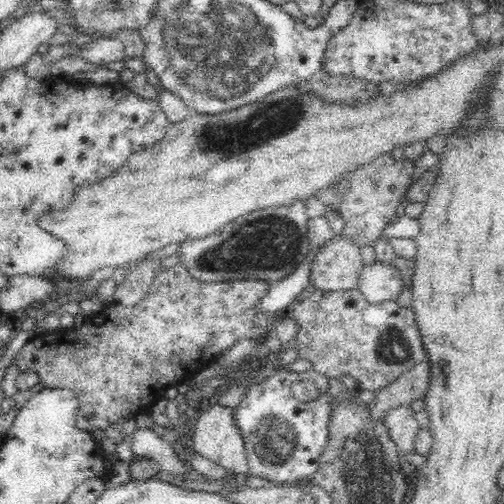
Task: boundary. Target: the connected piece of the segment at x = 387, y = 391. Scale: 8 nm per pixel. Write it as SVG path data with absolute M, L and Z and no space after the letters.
M422 361L414 368L402 372L394 382L376 390L376 402L368 403L368 410L375 420L383 420L383 415L390 409L408 405L410 402L424 398L430 386L430 363Z

